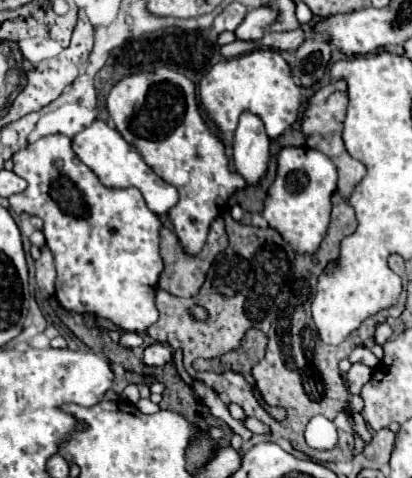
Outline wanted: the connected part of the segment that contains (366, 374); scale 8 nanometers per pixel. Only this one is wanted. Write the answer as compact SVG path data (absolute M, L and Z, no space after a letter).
M353 364L349 368L349 372L345 372L343 378L345 378L345 384L347 384L349 392L351 394L359 394L361 386L365 382L369 382L369 378L371 378L371 368L365 366L365 364Z

